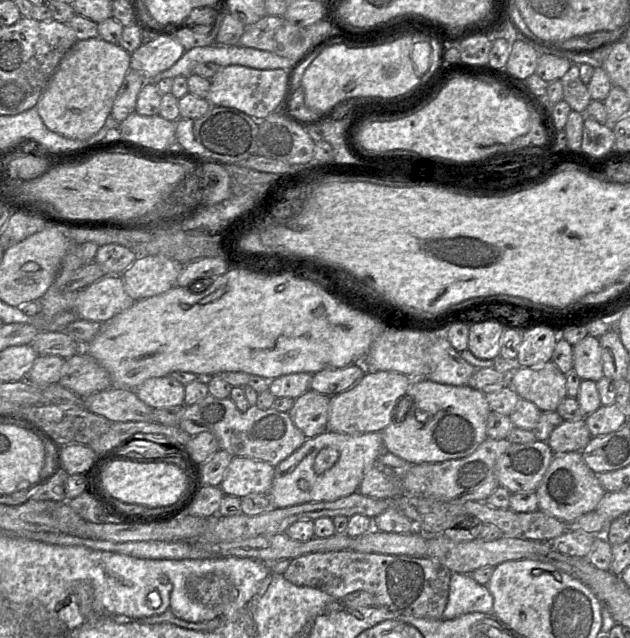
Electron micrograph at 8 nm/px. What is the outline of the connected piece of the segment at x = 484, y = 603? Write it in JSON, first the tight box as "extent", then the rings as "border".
{"extent":[442,572,493,619],"border":[[[453,572],[442,618],[454,619],[471,612],[492,613],[493,602],[486,585],[479,584],[470,574]]]}

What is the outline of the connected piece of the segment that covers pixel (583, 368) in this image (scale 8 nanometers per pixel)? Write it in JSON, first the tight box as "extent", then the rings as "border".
{"extent":[573,335,604,382],"border":[[[588,335],[573,346],[573,369],[582,380],[597,382],[604,376],[599,338]]]}

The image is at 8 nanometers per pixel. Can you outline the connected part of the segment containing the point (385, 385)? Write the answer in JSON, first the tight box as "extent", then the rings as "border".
{"extent":[326,370,411,434],"border":[[[368,370],[350,389],[330,398],[326,430],[341,434],[381,432],[393,421],[393,412],[411,382],[410,377],[394,371]]]}

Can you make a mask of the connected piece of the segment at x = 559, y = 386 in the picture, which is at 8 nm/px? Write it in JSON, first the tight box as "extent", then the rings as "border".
{"extent":[510,362,567,411],"border":[[[552,362],[519,367],[510,373],[510,386],[520,398],[534,403],[543,411],[556,411],[567,397],[566,375]]]}

